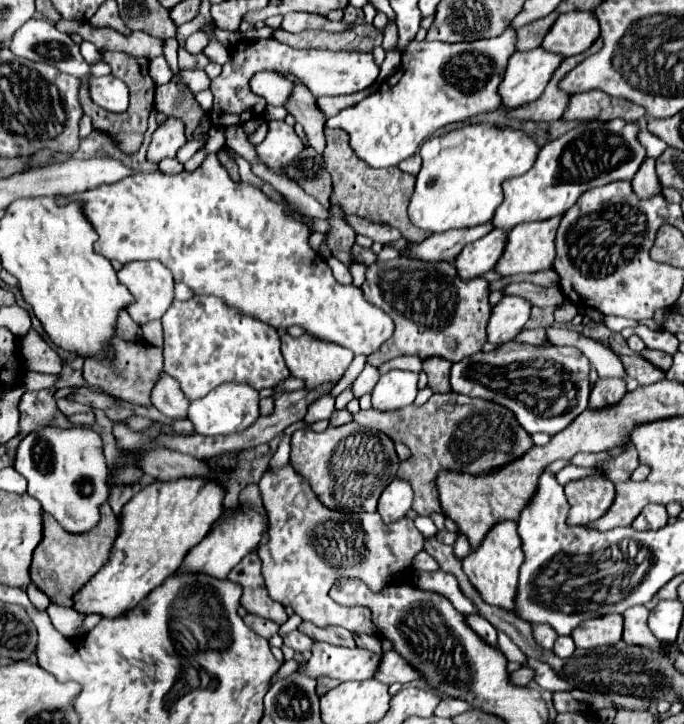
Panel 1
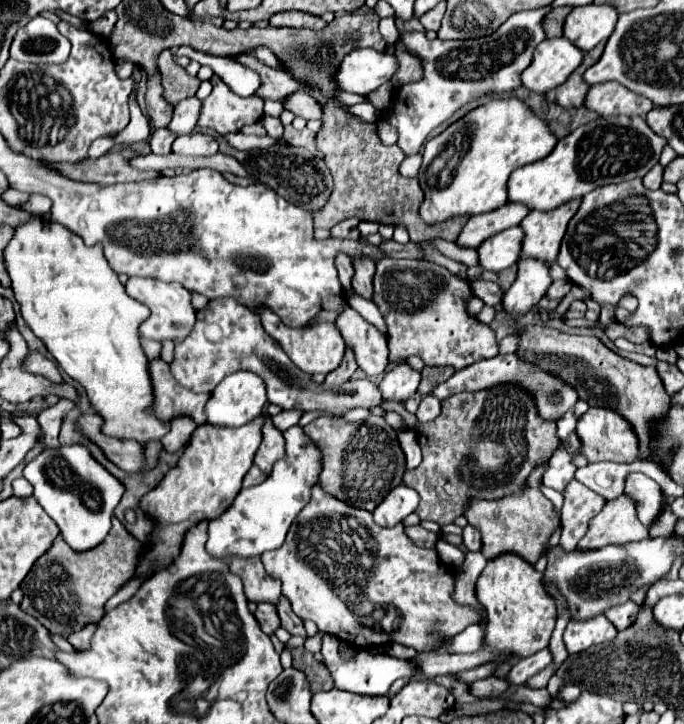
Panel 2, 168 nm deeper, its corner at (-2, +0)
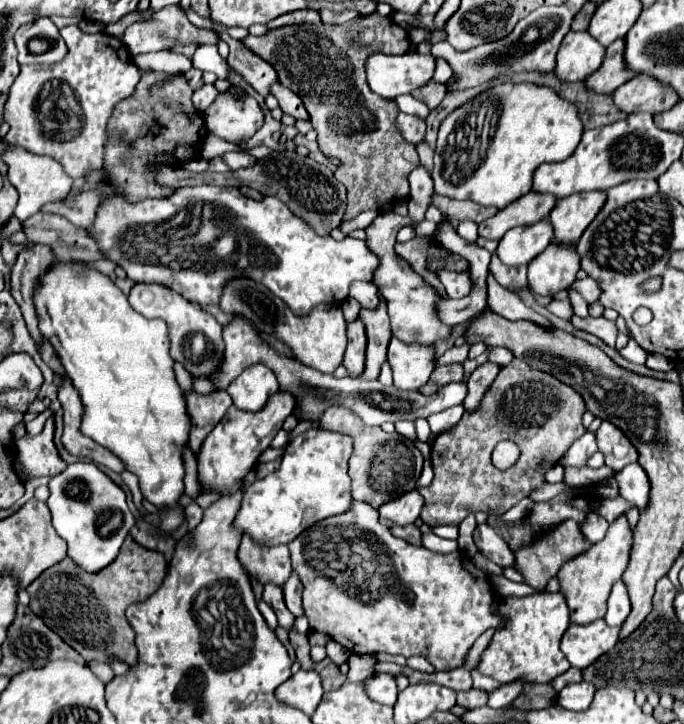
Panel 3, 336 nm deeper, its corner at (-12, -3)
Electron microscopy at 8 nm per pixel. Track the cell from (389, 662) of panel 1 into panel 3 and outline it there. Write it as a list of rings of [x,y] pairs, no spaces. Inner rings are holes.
[[[538,590],[530,596],[508,596],[500,602],[504,622],[496,628],[490,646],[482,652],[478,672],[496,678],[500,684],[524,678],[526,682],[546,684],[570,668],[570,662],[560,650],[560,638],[570,624],[568,606],[560,592]]]

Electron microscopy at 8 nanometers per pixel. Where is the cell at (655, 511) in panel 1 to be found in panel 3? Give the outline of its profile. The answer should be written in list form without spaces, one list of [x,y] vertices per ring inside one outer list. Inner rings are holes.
[[[628,464],[620,472],[616,472],[620,484],[620,496],[640,510],[644,510],[650,502],[650,480],[640,464]]]

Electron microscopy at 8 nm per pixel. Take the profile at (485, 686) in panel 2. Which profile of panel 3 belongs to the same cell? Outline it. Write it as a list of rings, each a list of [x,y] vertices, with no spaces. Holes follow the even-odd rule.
[[[466,690],[466,692],[458,692],[458,704],[466,706],[466,708],[480,708],[486,706],[488,702],[488,692],[486,690]]]

